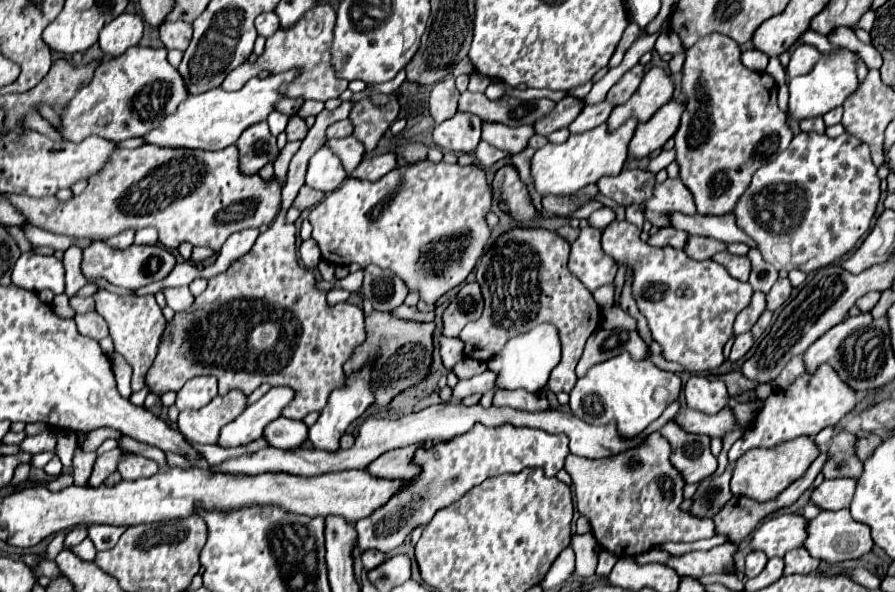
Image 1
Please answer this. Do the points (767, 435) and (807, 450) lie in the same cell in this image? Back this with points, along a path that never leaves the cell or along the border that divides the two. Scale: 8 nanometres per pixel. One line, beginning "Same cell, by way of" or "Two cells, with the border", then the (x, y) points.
Two cells, with the border (732, 467), (737, 462), (737, 459), (741, 458), (741, 455), (744, 455), (751, 449), (772, 449), (802, 436), (814, 438)

